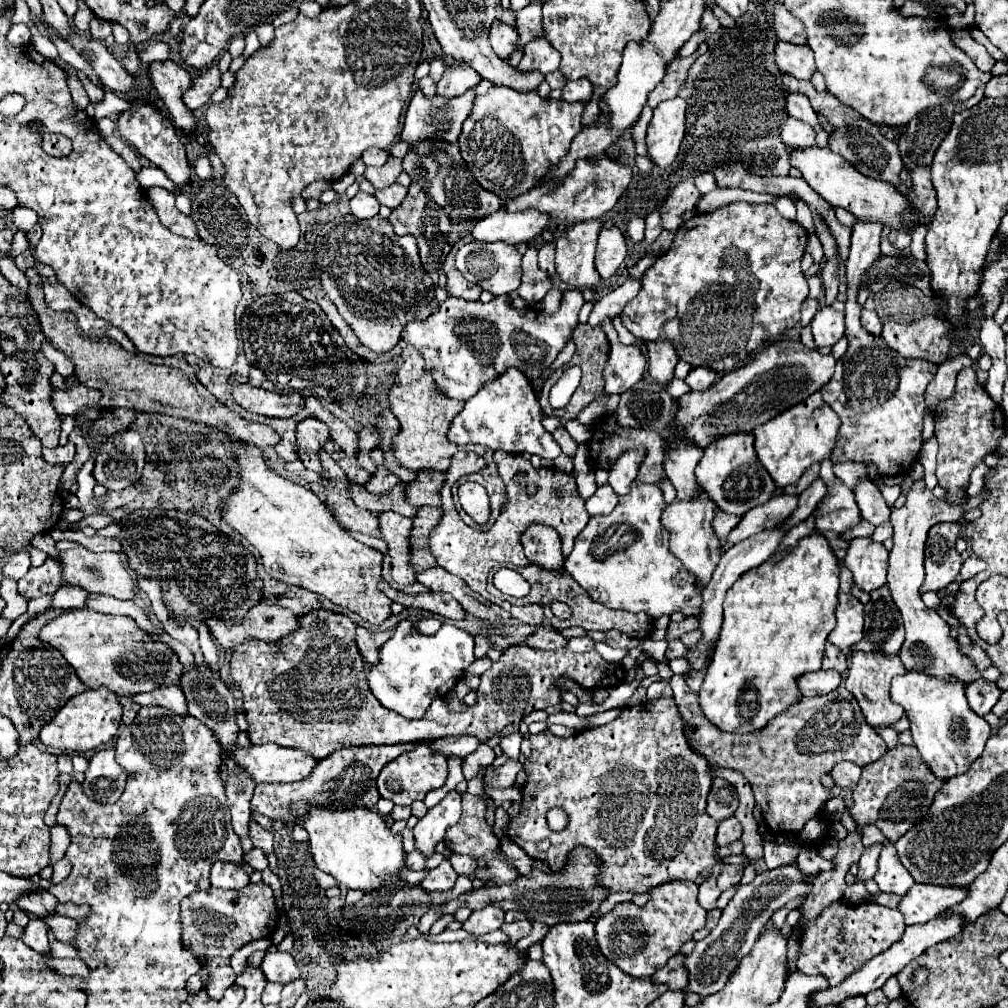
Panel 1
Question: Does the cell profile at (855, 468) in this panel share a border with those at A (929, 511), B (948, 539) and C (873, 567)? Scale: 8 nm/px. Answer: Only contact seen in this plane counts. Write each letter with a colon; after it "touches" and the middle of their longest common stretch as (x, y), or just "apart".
A: apart
B: apart
C: apart

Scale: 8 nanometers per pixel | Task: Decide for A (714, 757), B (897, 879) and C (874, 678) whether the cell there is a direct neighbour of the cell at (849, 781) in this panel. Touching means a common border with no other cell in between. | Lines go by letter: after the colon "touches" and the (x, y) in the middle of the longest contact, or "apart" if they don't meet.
A: touches (846, 761)
B: apart
C: apart

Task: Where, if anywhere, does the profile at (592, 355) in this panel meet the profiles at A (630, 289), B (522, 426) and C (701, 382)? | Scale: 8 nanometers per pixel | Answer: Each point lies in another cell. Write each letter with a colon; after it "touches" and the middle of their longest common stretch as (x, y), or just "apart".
A: touches (592, 325)
B: touches (540, 405)
C: apart

